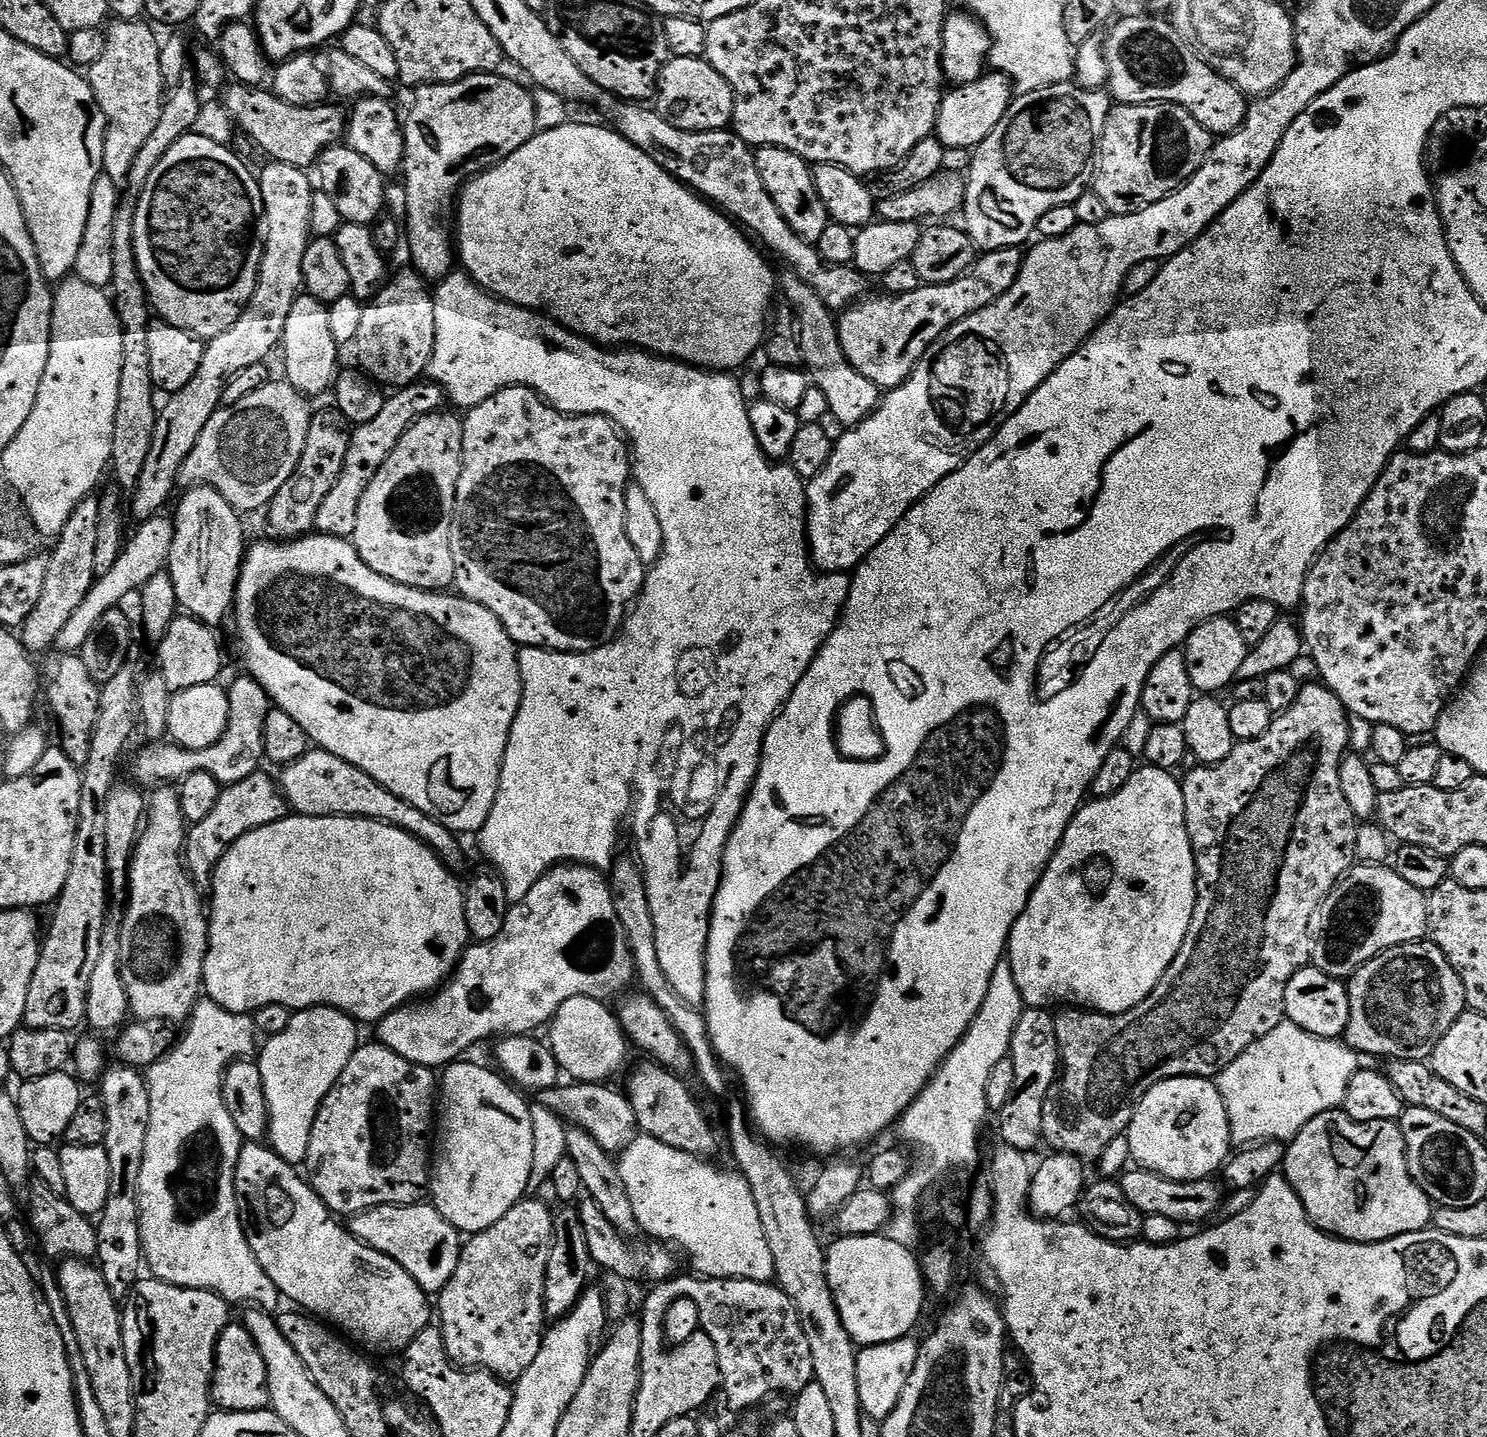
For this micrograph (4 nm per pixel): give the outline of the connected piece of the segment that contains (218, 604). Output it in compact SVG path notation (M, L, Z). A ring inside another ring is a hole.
M192 486L180 500L174 515L172 530L172 549L168 555L166 569L174 582L176 603L187 615L202 621L209 626L217 626L224 619L229 619L234 608L234 601L238 596L238 581L240 579L240 565L246 551L244 544L244 528L240 525L241 513L230 506L224 497L219 496L214 488L207 486Z

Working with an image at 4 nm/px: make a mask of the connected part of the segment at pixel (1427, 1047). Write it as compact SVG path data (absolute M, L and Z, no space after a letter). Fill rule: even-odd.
M1431 942L1406 944L1372 957L1352 973L1346 987L1350 1018L1343 1039L1349 1048L1365 1048L1387 1062L1427 1061L1468 1003L1460 975Z

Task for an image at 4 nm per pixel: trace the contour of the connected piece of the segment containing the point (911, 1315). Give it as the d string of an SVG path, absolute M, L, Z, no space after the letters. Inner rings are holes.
M880 1234L875 1238L857 1238L845 1236L837 1239L833 1248L826 1252L828 1261L828 1281L838 1306L838 1314L850 1334L853 1344L871 1346L873 1344L890 1344L895 1340L905 1339L908 1332L920 1320L920 1311L924 1308L926 1293L926 1276L922 1264L916 1261L916 1252L889 1240L887 1235Z

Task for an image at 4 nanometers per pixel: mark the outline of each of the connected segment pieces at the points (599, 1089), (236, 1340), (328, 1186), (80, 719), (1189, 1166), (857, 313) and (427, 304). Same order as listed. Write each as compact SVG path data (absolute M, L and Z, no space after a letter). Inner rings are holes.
M583 1082L569 1083L569 1088L557 1086L539 1093L540 1100L552 1112L557 1112L569 1125L580 1128L602 1146L609 1154L619 1154L632 1145L637 1139L638 1129L636 1115L632 1105L623 1095L620 1096L614 1089L608 1088L607 1083L585 1084Z
M228 1323L216 1344L216 1365L212 1371L210 1400L221 1412L259 1412L269 1407L268 1375L262 1354L258 1354L254 1338L250 1338L247 1328L241 1323Z
M371 1042L372 1044L368 1044L365 1046L357 1047L356 1053L352 1055L350 1058L350 1062L346 1066L346 1070L342 1070L342 1074L338 1078L338 1082L332 1087L330 1090L330 1094L324 1100L323 1104L320 1105L320 1113L316 1115L316 1121L314 1122L314 1126L312 1127L312 1133L310 1134L310 1142L308 1143L308 1154L306 1157L306 1169L308 1168L308 1172L306 1171L307 1179L310 1181L312 1189L316 1191L317 1196L320 1197L320 1201L323 1202L327 1207L329 1212L335 1214L337 1217L340 1218L351 1218L354 1216L359 1216L361 1212L368 1212L371 1208L382 1208L387 1204L392 1204L395 1206L405 1206L407 1204L414 1204L417 1203L421 1199L420 1196L423 1194L425 1195L426 1189L429 1187L430 1184L430 1140L428 1144L428 1131L433 1131L434 1128L434 1108L432 1112L432 1100L434 1104L434 1097L437 1095L438 1092L438 1080L429 1069L427 1068L418 1068L415 1064L408 1064L406 1063L403 1058L400 1056L395 1056L394 1053L389 1052L387 1048L381 1046L379 1043Z
M72 654L52 672L52 681L48 684L48 704L52 707L52 716L60 727L59 747L64 749L65 755L73 764L83 765L90 754L90 738L94 726L98 722L98 706L100 705L101 685L90 678L89 661L83 660L83 655Z
M1179 1076L1155 1084L1132 1113L1127 1140L1128 1152L1139 1167L1178 1184L1215 1177L1234 1148L1219 1087L1203 1076Z
M999 248L997 252L984 252L970 271L950 284L919 286L912 293L881 295L881 300L873 304L857 303L838 320L840 345L848 364L881 390L899 387L908 381L926 350L952 325L1005 296L1023 264L1020 248Z
M407 271L398 273L396 277L393 275L365 307L362 326L358 326L354 341L355 363L388 390L408 388L417 383L427 373L428 363L432 360L434 296L423 288L425 285L415 271Z

